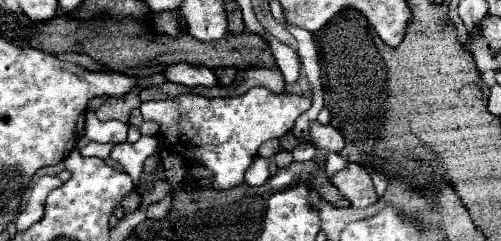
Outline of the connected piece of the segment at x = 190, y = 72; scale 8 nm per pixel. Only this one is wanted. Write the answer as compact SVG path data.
M172 64L166 66L166 78L184 86L206 86L212 88L218 84L214 72L206 66L190 66L190 64Z

